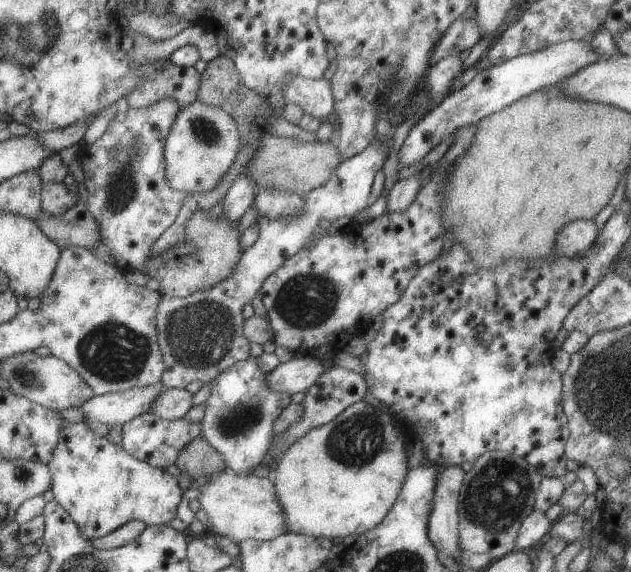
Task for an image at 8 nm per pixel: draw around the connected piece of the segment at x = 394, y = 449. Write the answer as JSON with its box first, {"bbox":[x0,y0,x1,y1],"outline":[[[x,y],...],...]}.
{"bbox":[271,400,408,538],"outline":[[[360,400],[347,406],[340,414],[337,414],[326,424],[317,426],[306,432],[302,438],[298,438],[298,440],[282,454],[282,458],[278,460],[278,466],[272,474],[271,479],[273,481],[276,498],[278,498],[278,504],[280,504],[282,514],[284,514],[287,532],[306,534],[314,538],[344,538],[344,536],[348,536],[348,534],[359,535],[368,532],[368,530],[372,530],[374,526],[380,524],[382,518],[386,516],[386,513],[394,504],[394,500],[396,500],[402,488],[402,484],[404,484],[406,472],[408,472],[406,454],[404,452],[404,445],[402,444],[402,434],[400,433],[398,424],[394,421],[396,420],[394,420],[394,418],[392,420],[392,414],[388,410],[382,410]]]}

